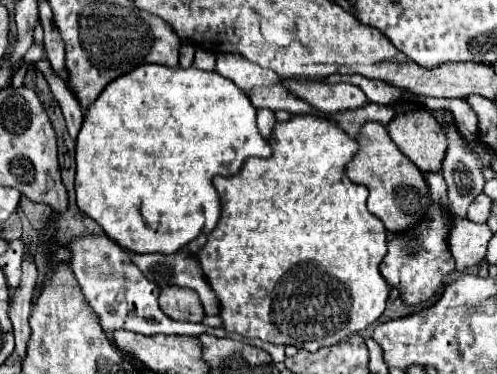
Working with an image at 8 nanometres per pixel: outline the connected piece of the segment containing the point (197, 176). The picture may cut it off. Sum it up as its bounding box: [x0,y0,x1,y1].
[76,65,272,255]

